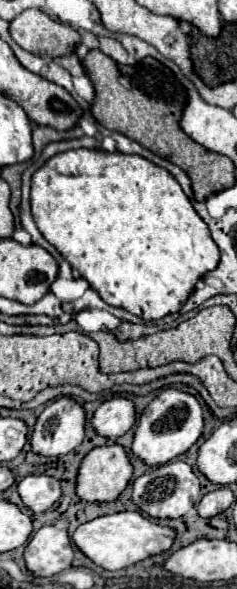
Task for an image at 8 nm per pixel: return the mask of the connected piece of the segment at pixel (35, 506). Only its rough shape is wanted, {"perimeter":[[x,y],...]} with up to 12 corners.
{"perimeter":[[32,474],[18,482],[28,508],[46,512],[60,500],[60,480]]}

